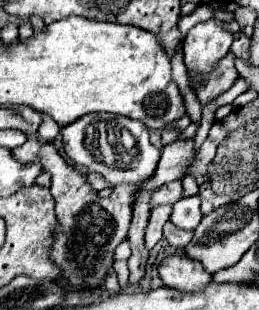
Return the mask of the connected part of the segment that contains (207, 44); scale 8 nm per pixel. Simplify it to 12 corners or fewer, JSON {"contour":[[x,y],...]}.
{"contour":[[220,19],[192,27],[184,39],[190,75],[210,73],[234,35]]}

